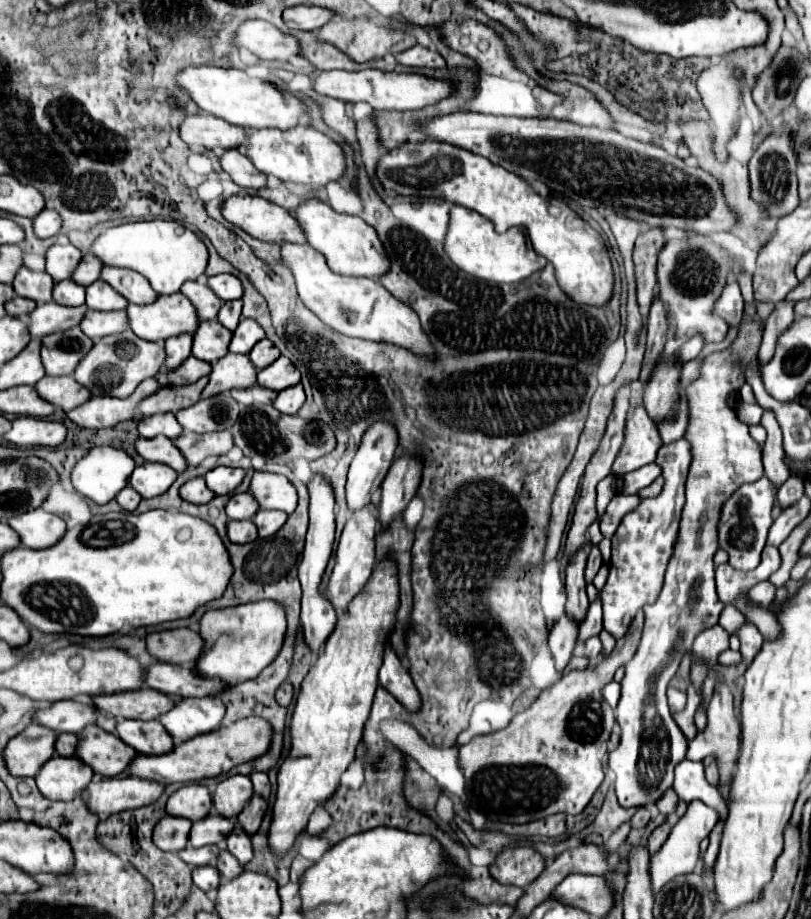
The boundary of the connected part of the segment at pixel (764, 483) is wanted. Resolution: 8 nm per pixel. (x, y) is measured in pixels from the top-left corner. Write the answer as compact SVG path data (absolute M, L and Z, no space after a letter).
M761 477L753 483L741 485L721 507L721 517L719 517L719 549L729 553L729 563L739 569L739 571L751 571L759 565L761 551L767 541L769 527L773 525L773 497L775 497L775 487L767 477Z

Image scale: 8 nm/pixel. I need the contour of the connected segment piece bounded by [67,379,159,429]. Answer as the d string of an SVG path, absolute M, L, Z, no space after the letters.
M145 379L145 383L139 383L137 391L133 391L133 395L129 395L127 399L91 397L87 403L69 411L67 417L79 427L87 427L87 429L113 427L119 421L131 419L137 403L157 389L159 389L159 383L155 379Z

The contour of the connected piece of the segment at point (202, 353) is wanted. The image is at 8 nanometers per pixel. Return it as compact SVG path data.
M217 319L199 323L199 329L193 335L193 357L215 363L227 353L231 341L231 331L225 329Z

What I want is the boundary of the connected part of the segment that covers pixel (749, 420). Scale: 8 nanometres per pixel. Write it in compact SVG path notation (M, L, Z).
M741 405L737 409L737 417L745 423L745 425L757 425L761 423L763 417L763 409L759 405Z

